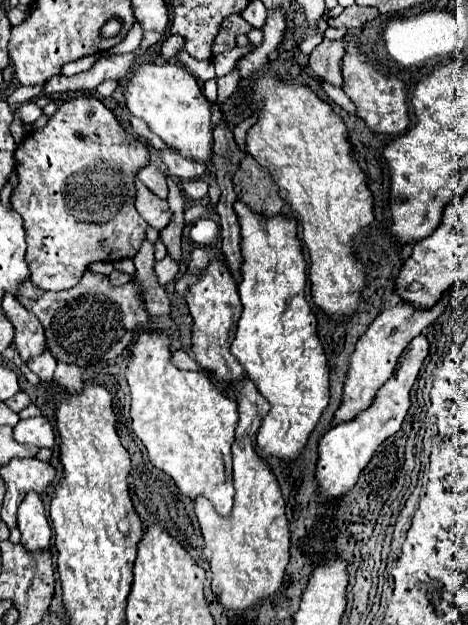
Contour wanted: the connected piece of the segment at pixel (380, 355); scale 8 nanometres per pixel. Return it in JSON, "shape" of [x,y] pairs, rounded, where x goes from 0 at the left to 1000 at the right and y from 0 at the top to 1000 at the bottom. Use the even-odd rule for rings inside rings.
{"shape":[[[951,470],[925,493],[917,496],[887,496],[874,486],[848,486],[840,493],[818,496],[793,518],[788,525],[767,538],[754,566],[746,570],[746,592],[737,602],[737,618],[733,618],[733,643],[720,653],[707,682],[720,682],[729,675],[746,675],[754,672],[763,662],[771,662],[776,656],[788,653],[788,646],[797,643],[806,624],[831,608],[831,602],[840,598],[848,576],[857,570],[857,563],[865,560],[865,554],[895,538],[934,506],[947,502],[951,490],[959,486],[959,470]]]}

